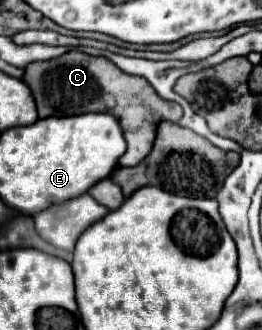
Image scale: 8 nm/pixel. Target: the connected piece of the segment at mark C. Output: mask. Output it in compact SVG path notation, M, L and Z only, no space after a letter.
M69 51L59 59L37 61L27 65L25 83L29 83L33 97L37 101L39 117L65 117L65 115L81 115L91 111L109 111L121 123L127 151L119 159L123 167L139 165L153 147L155 131L161 121L177 123L183 115L183 109L177 103L165 101L155 95L155 89L143 79L135 75L127 75L115 67L105 57L93 57L81 51Z

